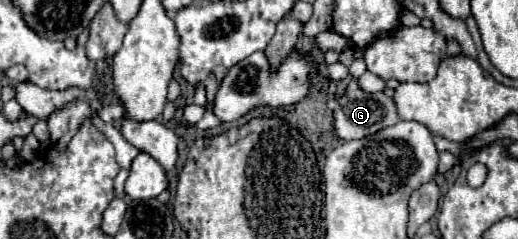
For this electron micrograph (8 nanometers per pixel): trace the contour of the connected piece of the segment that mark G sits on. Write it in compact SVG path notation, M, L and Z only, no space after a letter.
M356 58L350 66L350 84L346 88L346 92L340 96L340 108L334 112L334 128L336 128L336 134L338 138L342 140L358 140L358 138L366 138L366 136L372 136L376 134L378 130L382 128L388 128L388 126L394 126L400 118L396 114L396 106L394 106L394 100L388 98L386 94L382 92L374 92L374 94L368 94L364 92L360 86L358 86L358 78L366 72L366 64L362 58Z

